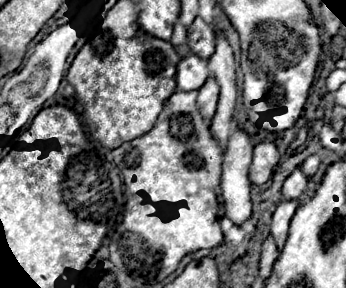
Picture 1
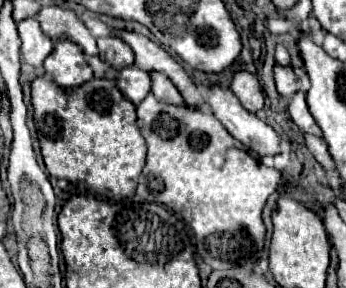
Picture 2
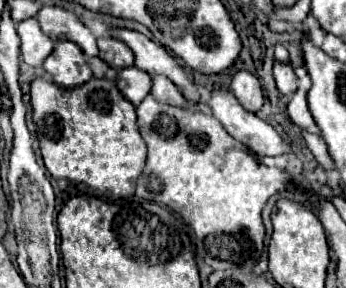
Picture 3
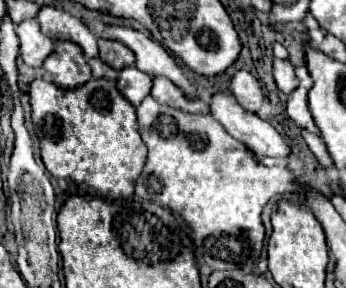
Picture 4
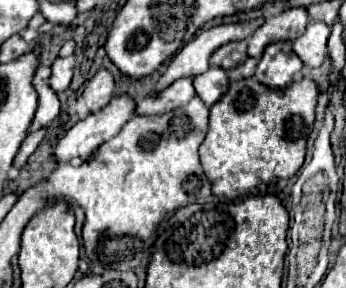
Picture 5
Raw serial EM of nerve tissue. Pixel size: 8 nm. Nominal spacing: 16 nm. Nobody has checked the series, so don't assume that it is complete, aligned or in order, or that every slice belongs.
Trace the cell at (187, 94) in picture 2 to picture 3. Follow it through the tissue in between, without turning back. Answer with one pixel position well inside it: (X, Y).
(152, 58)

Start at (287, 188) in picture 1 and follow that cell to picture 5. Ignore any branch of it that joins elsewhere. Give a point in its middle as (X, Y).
(61, 70)

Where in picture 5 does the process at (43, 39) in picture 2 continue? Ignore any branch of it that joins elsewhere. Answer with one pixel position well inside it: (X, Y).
(309, 48)

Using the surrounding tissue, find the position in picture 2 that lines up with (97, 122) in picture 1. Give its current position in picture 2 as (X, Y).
(105, 185)

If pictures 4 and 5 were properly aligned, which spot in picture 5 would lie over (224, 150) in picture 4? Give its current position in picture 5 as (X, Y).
(121, 150)

